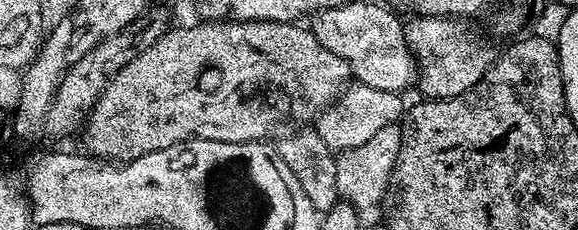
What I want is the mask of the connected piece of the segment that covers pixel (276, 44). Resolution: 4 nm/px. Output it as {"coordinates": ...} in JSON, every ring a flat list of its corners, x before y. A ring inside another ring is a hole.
{"coordinates":[[196,21,193,27,173,26,150,49,118,69,102,89,82,128,83,150,119,165,191,139,255,143,271,140,272,131,283,123,311,124,344,92,353,74,342,57,330,53,307,26,300,26,304,25,274,21]]}

